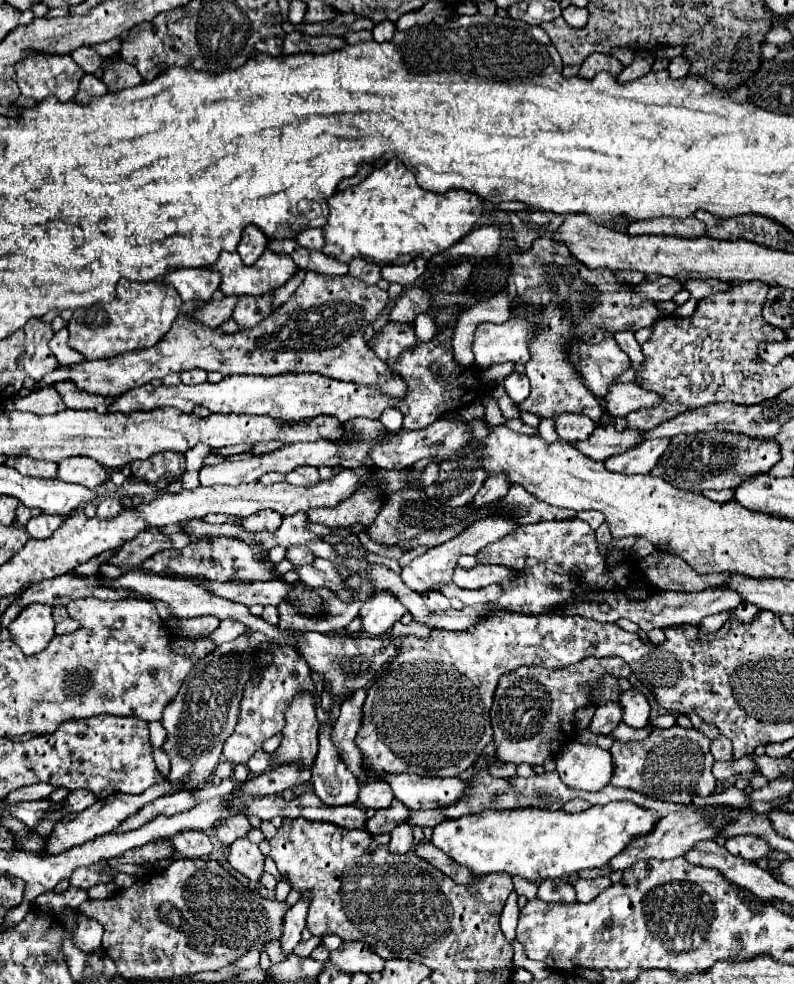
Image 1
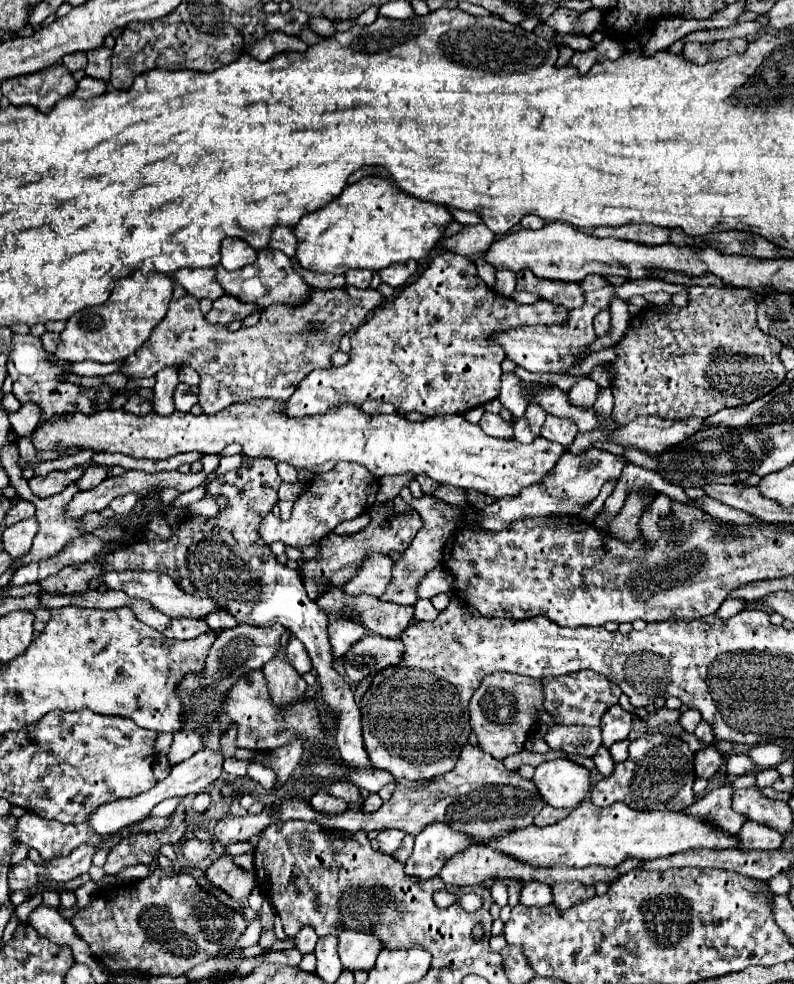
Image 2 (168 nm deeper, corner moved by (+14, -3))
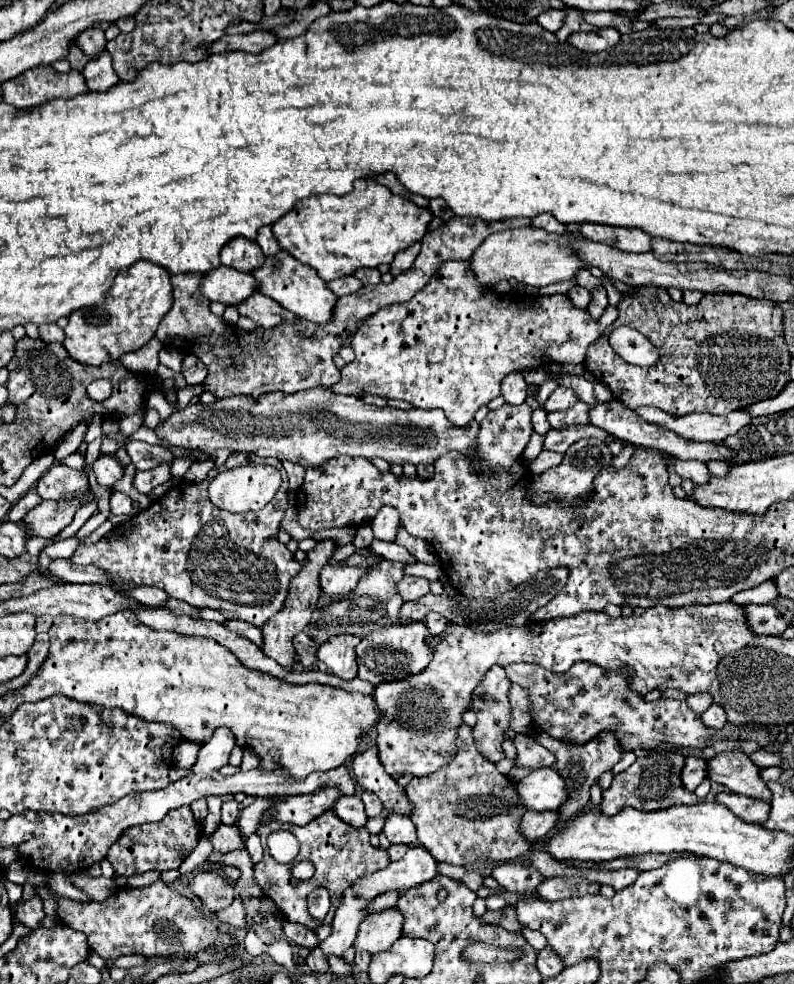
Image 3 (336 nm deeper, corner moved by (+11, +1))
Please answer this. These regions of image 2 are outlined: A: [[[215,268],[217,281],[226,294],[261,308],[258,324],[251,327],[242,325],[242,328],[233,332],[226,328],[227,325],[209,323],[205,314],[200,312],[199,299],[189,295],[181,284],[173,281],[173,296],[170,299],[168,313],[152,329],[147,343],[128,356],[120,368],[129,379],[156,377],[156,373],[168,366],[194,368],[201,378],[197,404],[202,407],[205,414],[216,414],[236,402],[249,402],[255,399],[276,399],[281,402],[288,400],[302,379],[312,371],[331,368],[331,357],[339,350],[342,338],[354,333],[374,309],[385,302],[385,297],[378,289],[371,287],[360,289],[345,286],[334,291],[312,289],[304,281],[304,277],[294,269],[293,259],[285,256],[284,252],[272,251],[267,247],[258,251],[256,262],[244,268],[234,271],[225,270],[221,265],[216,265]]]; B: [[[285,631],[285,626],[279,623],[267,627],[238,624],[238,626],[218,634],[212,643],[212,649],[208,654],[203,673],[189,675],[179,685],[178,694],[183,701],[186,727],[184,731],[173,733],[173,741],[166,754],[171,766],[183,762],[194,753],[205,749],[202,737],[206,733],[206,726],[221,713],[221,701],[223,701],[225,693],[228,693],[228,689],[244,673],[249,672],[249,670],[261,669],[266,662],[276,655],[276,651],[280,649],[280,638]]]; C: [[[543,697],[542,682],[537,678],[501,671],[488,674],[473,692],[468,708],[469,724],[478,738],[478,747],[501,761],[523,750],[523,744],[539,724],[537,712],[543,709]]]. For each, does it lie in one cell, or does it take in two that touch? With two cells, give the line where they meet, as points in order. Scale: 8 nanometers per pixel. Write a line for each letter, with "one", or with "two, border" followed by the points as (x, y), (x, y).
A: two, border (313, 289), (307, 301), (299, 306), (277, 303), (262, 310)
B: one
C: one

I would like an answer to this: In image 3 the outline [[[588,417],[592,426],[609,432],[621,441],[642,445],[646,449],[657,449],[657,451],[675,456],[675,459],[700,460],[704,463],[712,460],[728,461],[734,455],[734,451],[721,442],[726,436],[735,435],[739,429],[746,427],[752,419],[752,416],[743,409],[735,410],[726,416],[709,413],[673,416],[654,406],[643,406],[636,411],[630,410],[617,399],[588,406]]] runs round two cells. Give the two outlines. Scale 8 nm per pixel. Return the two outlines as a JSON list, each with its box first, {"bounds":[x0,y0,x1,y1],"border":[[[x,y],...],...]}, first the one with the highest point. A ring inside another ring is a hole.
[{"bounds":[588,399,734,463],"border":[[[613,399],[608,403],[597,403],[594,406],[588,406],[588,417],[592,426],[597,426],[597,428],[609,432],[609,434],[612,434],[616,439],[642,445],[646,449],[657,449],[657,451],[675,456],[675,459],[683,461],[700,460],[706,463],[712,460],[728,461],[728,459],[734,455],[734,451],[725,447],[720,441],[695,442],[684,440],[683,437],[677,436],[677,434],[674,434],[674,432],[670,430],[649,424],[640,418],[636,410],[630,410],[630,408],[627,408],[627,406],[623,405],[623,403],[617,399]]]},{"bounds":[637,406,752,442],"border":[[[643,406],[637,414],[649,424],[670,430],[695,442],[722,442],[726,436],[735,435],[739,429],[751,423],[752,416],[743,409],[735,410],[726,416],[709,413],[692,413],[673,416],[654,406]]]}]

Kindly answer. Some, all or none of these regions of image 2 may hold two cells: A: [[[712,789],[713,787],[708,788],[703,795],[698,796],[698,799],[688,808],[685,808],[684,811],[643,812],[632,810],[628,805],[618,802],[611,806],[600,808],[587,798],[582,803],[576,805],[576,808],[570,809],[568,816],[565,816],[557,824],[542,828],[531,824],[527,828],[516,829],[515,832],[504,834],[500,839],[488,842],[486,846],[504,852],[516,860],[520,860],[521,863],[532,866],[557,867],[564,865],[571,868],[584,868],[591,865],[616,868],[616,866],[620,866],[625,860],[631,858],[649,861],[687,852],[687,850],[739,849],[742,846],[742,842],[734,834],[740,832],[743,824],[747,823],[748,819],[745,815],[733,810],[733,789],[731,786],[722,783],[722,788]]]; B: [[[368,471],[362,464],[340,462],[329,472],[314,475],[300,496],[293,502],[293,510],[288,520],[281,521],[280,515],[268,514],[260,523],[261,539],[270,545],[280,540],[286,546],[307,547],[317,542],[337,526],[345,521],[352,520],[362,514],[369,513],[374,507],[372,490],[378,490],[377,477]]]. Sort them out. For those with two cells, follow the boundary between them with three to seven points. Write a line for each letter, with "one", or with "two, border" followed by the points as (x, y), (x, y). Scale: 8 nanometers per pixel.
A: two, border (682, 811), (704, 816), (713, 824), (718, 824), (733, 834)
B: one

